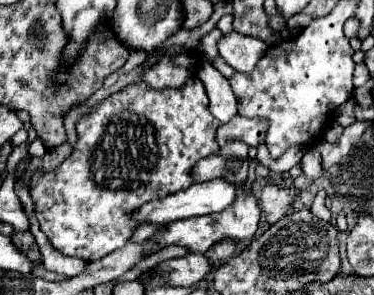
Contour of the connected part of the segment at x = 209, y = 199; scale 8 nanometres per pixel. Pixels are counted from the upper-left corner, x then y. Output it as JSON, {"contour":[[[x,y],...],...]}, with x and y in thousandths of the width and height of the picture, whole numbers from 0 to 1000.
{"contour":[[[570,607],[553,620],[516,620],[511,634],[473,647],[468,661],[447,661],[436,675],[414,675],[404,688],[388,688],[382,702],[372,702],[372,715],[361,715],[361,749],[366,756],[404,756],[404,763],[447,763],[447,756],[463,756],[479,742],[596,715],[602,702],[612,702],[628,681],[628,641],[634,641],[634,627],[607,620],[602,607]]]}

